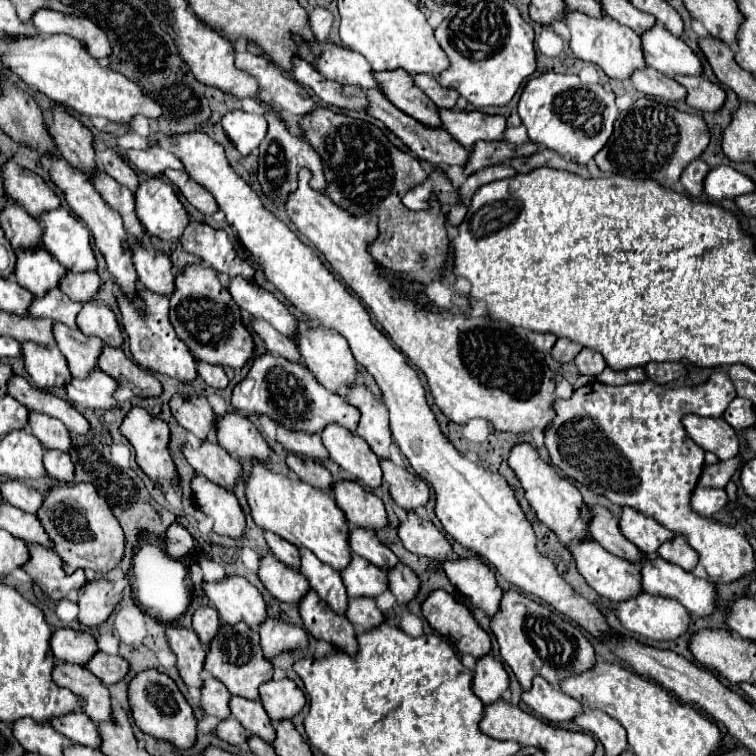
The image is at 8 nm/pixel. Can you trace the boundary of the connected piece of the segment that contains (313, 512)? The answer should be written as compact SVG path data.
M254 464L246 478L246 500L252 518L260 528L282 536L298 548L312 550L322 562L334 566L334 570L342 570L344 566L348 566L350 526L330 492L322 492L320 488L314 488L294 476L276 474L266 468L266 464Z

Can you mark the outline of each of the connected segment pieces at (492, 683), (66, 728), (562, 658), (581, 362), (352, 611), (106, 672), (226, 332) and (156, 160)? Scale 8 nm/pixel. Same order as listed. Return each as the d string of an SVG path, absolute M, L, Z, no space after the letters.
M490 654L476 660L472 690L482 700L482 704L492 704L500 700L502 692L508 690L508 686L510 686L508 674L498 660L494 660Z
M74 710L72 714L66 714L64 718L52 718L50 724L54 726L54 730L64 734L72 742L78 742L78 744L90 746L90 748L98 748L100 746L98 728L84 712Z
M516 590L504 592L500 610L496 612L496 616L490 616L490 630L498 640L504 662L512 668L524 690L530 688L530 682L536 674L546 678L552 686L558 686L560 680L584 672L596 662L590 640L576 624L564 620L548 606L534 602L524 594L518 594Z
M584 348L578 356L576 356L576 366L580 370L580 374L588 374L588 376L596 376L606 368L606 360L600 352L594 352L590 348Z
M350 598L346 618L354 624L356 630L360 630L360 626L374 628L376 624L384 622L384 616L378 610L374 598Z
M96 652L90 660L88 666L84 666L92 674L96 674L106 686L118 682L126 672L128 672L128 662L122 656L110 656L104 652Z
M192 264L186 266L174 280L174 292L170 296L170 322L176 330L176 334L182 338L182 342L190 348L190 352L204 362L210 364L220 364L220 366L230 366L234 370L240 370L248 358L252 358L254 354L254 342L252 342L252 334L248 332L248 328L242 324L240 320L240 308L236 306L236 302L232 300L230 292L220 284L216 272L208 266L202 264Z
M150 146L146 150L128 150L126 158L132 166L136 166L140 172L144 172L148 176L158 176L166 168L184 170L180 160L172 152L168 152L166 148L160 148L160 146Z

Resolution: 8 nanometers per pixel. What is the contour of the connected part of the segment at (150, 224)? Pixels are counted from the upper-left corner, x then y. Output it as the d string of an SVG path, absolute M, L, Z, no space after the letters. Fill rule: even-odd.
M146 178L134 192L136 216L150 236L178 238L188 224L188 214L172 186L160 178Z

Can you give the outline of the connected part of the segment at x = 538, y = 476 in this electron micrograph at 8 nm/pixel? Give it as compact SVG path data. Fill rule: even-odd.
M526 442L514 444L510 448L508 464L514 470L516 478L520 480L520 484L526 492L526 500L534 508L538 520L542 524L546 524L560 538L562 544L568 544L572 538L586 538L586 534L588 534L588 510L586 510L584 500L582 500L582 494L578 492L578 488L568 478L564 478L550 464L546 464L538 456L538 450Z

